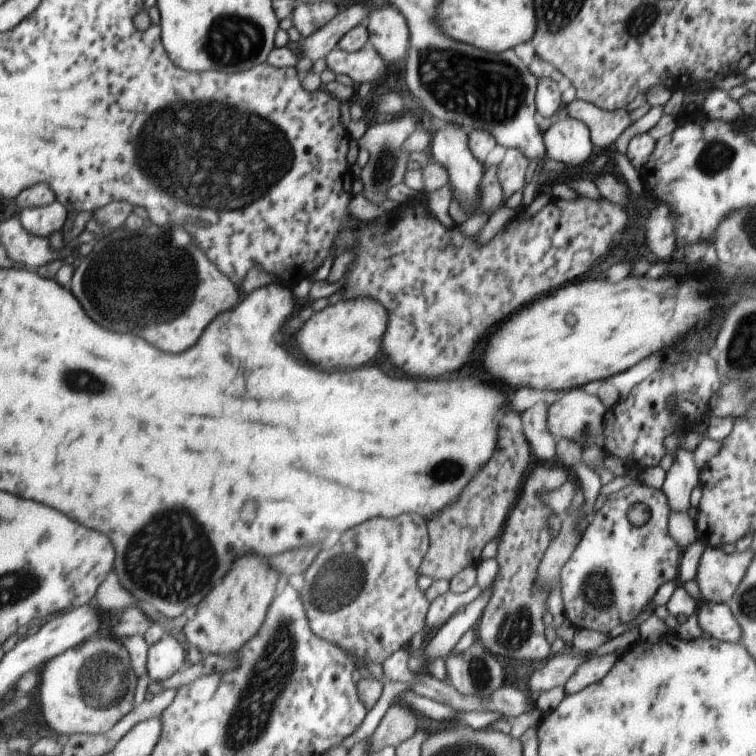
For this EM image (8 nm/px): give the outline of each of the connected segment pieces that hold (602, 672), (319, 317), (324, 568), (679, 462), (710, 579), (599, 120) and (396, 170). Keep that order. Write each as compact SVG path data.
M611 652L602 656L595 655L584 664L580 664L565 684L566 695L576 694L591 684L600 682L609 674L619 657L620 652Z
M362 296L356 300L339 300L332 306L315 312L298 331L298 344L304 356L322 364L322 368L356 368L374 360L380 350L380 342L384 339L388 310L376 302L374 298Z
M405 514L396 518L374 518L344 531L327 547L308 569L304 605L310 619L310 628L322 640L330 640L350 652L361 665L367 662L381 664L396 650L406 646L414 634L426 626L428 598L416 586L418 566L428 550L426 518Z
M678 448L674 452L674 462L666 473L662 490L668 497L670 510L674 512L688 511L692 490L700 485L699 469L692 454L686 448Z
M706 546L695 577L702 598L710 604L728 604L745 578L754 556L754 550L749 548L725 554L721 548Z
M578 98L566 107L568 117L586 124L596 148L610 149L616 138L635 122L630 118L630 110L608 111Z
M407 112L401 117L382 124L368 127L362 138L356 139L358 148L365 148L369 152L369 160L360 172L362 181L362 194L368 202L382 204L386 200L386 194L392 186L404 182L406 164L408 164L408 150L402 148L402 144L412 136L417 129L416 119L412 113Z

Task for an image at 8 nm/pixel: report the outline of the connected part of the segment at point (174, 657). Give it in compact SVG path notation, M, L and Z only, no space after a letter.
M166 634L156 644L149 646L146 670L152 682L166 680L182 668L183 657L186 656L182 641L172 638L172 634Z

